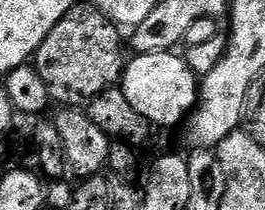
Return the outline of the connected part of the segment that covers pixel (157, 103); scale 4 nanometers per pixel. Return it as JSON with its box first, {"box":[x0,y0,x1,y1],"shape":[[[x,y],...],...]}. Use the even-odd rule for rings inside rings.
{"box":[119,53,199,127],"shape":[[[180,53],[139,54],[124,63],[119,94],[154,127],[177,126],[188,119],[197,105],[199,78]]]}

